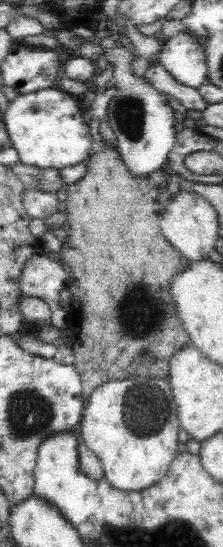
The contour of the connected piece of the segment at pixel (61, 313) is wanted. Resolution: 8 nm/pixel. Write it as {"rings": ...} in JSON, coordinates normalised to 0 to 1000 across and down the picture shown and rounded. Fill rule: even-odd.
{"rings":[[[202,463],[148,464],[112,481],[85,521],[121,543],[206,550],[233,572],[233,594],[274,603],[314,587],[300,569],[265,556],[265,532],[296,523],[305,499],[269,479],[229,475]]]}

